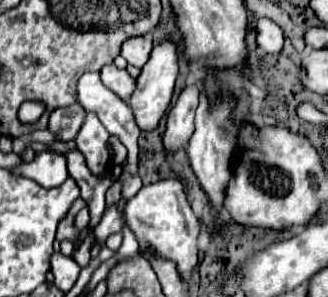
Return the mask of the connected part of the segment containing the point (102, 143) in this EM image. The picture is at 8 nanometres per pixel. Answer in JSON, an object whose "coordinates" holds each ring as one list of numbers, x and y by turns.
{"coordinates":[[87,113,77,133,75,145,85,155,89,171,97,177,111,169,111,161,109,161,111,155,107,149,107,139,109,139,109,133,105,127,101,127,101,121,97,121,95,113]]}

